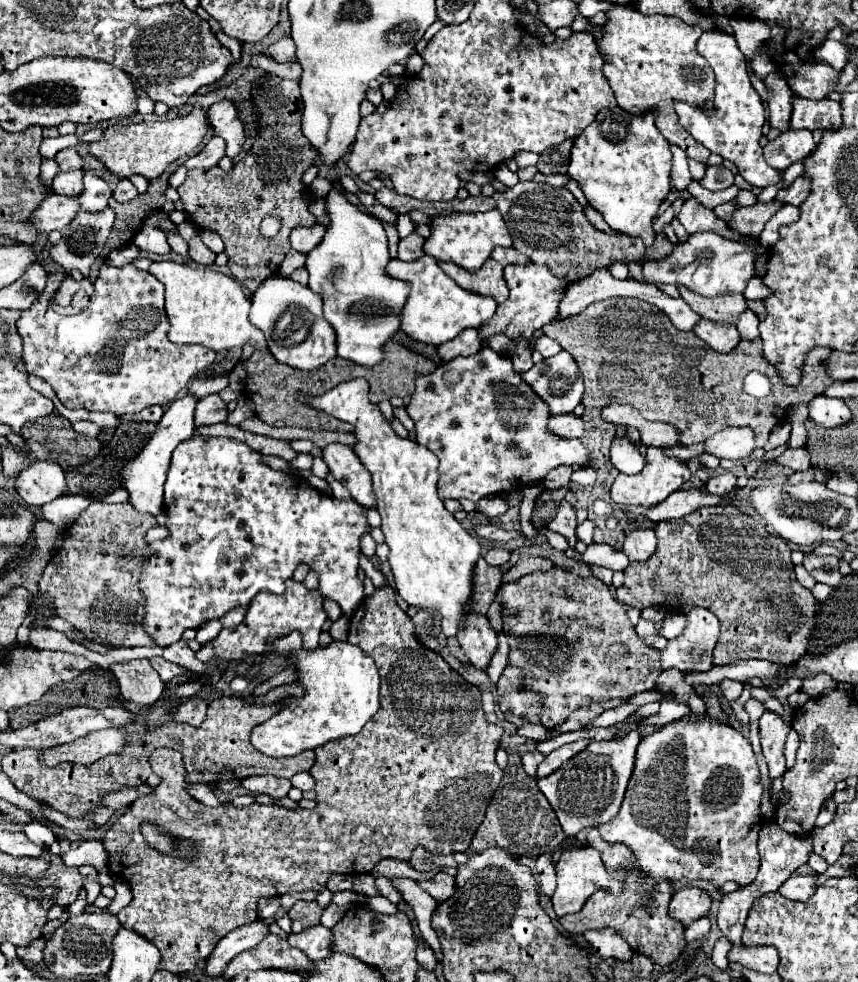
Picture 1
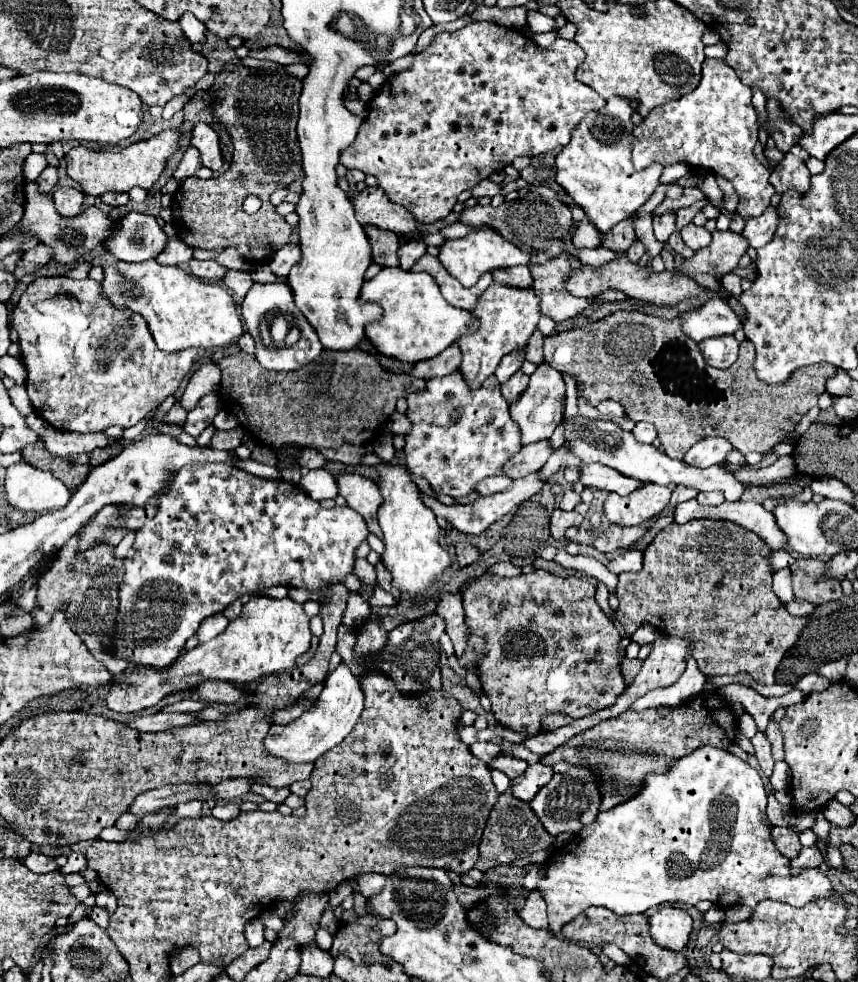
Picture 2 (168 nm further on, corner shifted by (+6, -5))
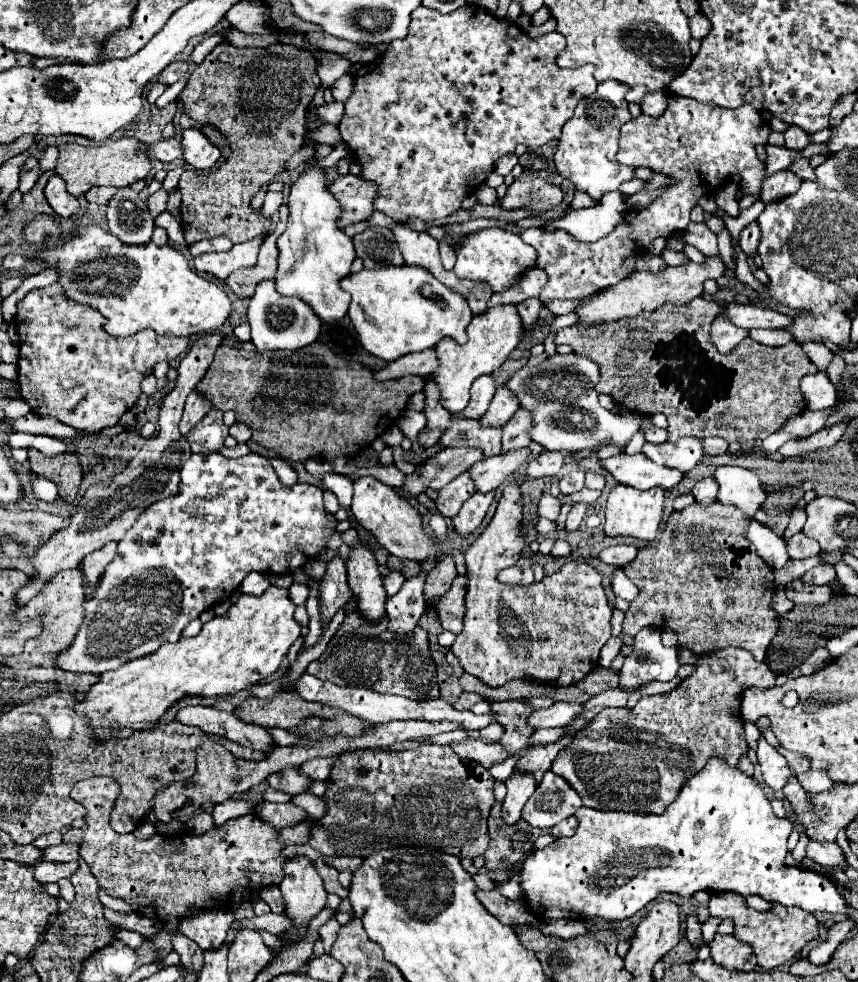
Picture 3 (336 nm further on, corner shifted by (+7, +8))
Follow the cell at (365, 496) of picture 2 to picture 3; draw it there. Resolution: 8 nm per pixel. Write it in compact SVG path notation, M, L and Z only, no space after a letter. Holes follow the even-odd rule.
M361 476L355 482L353 488L353 502L351 502L351 514L353 518L369 530L377 542L389 550L389 554L403 558L403 560L413 560L413 562L425 562L429 558L441 558L441 546L439 542L425 532L421 514L405 500L401 498L393 488L381 484L373 476Z

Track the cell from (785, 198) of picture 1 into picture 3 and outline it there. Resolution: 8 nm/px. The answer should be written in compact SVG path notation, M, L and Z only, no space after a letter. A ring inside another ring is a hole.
M751 222L747 228L743 228L739 246L741 246L741 250L743 250L743 254L747 258L753 258L757 254L759 240L761 240L761 230L759 230L759 224L757 222Z

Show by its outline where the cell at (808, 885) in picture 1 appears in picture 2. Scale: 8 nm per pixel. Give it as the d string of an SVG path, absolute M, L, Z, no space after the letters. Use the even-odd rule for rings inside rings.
M704 745L702 749L672 761L666 773L646 775L640 791L632 799L610 811L602 811L600 817L592 825L586 825L572 843L550 857L546 875L538 885L548 905L550 931L558 933L562 925L570 923L592 905L608 907L616 915L644 913L650 907L672 901L696 905L702 899L712 901L716 907L754 907L762 899L804 907L806 903L832 893L830 879L817 868L790 875L788 859L774 847L770 827L762 819L764 809L766 789L760 773L726 749Z

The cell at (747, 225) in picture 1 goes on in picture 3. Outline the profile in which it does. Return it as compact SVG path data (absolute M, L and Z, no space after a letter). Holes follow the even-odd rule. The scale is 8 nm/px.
M707 258L705 264L695 264L689 262L687 266L667 266L659 276L651 274L651 272L633 272L629 278L621 280L615 286L605 288L603 292L583 300L577 308L577 324L607 324L607 322L615 322L621 318L633 318L637 314L641 314L643 310L655 310L663 304L689 304L693 298L703 294L703 282L707 278L721 278L725 272L725 264L721 258Z

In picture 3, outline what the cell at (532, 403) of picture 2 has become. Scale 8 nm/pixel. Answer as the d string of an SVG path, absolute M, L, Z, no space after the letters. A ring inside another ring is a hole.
M519 408L515 412L515 416L511 418L511 424L507 424L507 428L503 428L503 450L501 454L505 452L511 452L511 450L519 450L519 448L527 448L531 444L531 438L527 436L527 428L531 428L531 418L529 418L529 412Z

